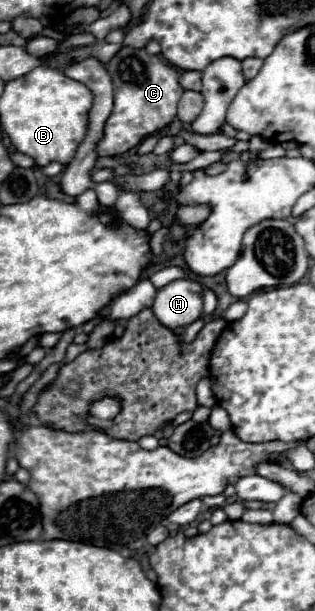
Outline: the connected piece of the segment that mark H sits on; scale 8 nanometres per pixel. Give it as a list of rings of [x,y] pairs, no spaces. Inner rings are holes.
[[[176,279],[158,289],[152,313],[164,327],[176,331],[194,323],[202,315],[202,297],[202,283],[192,279]]]

